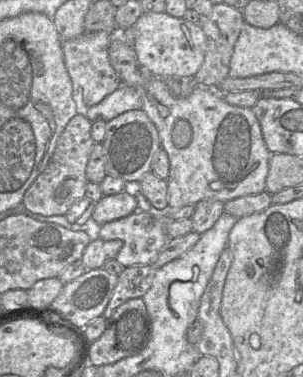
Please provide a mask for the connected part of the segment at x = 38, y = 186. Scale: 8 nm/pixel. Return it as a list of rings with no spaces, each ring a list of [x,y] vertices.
[[[77,113],[61,133],[55,151],[45,170],[26,190],[22,206],[30,213],[44,216],[65,215],[70,207],[85,197],[88,180],[86,167],[95,141],[91,137],[92,122]]]

